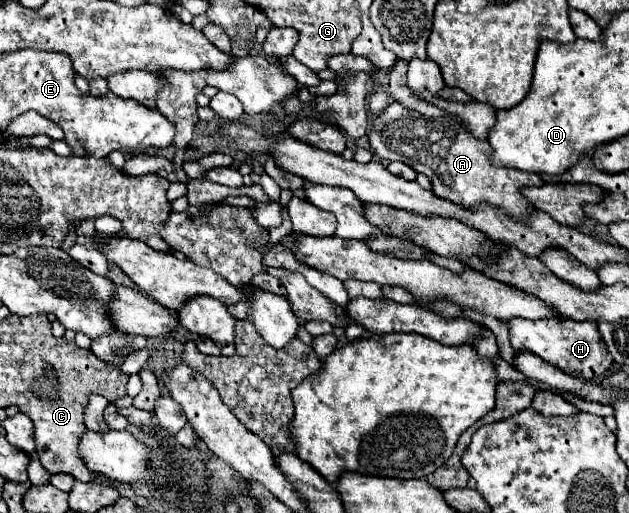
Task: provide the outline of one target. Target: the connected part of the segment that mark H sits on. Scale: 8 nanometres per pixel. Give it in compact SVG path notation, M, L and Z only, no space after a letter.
M509 320L509 334L511 334L511 346L515 348L527 348L541 356L545 362L559 366L563 372L571 376L583 376L583 378L597 378L601 376L611 364L613 358L607 352L607 346L603 344L603 338L599 336L597 324L587 322L575 322L575 320Z

